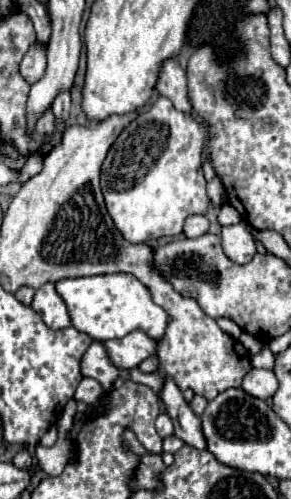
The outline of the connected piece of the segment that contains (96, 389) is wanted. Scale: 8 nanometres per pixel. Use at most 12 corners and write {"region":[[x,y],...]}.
{"region":[[83,378],[75,400],[93,406],[101,400],[103,388],[97,380]]}

